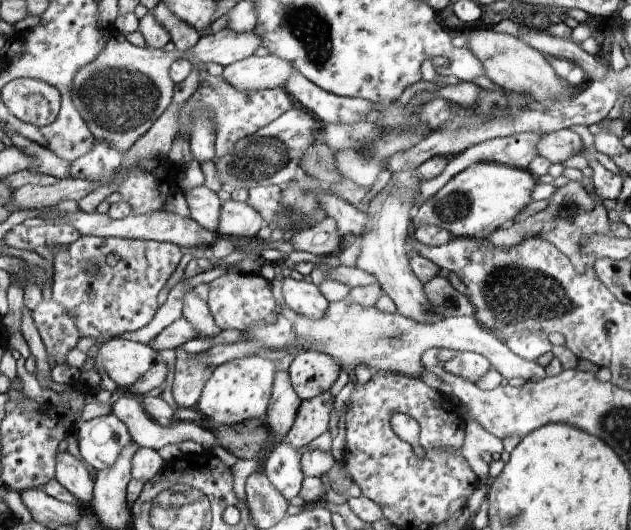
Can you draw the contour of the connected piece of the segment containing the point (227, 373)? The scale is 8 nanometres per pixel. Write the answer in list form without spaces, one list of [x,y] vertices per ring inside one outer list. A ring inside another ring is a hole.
[[[255,354],[224,362],[214,368],[211,378],[201,391],[195,410],[217,427],[255,419],[265,421],[268,407],[271,405],[273,372],[273,362]]]

